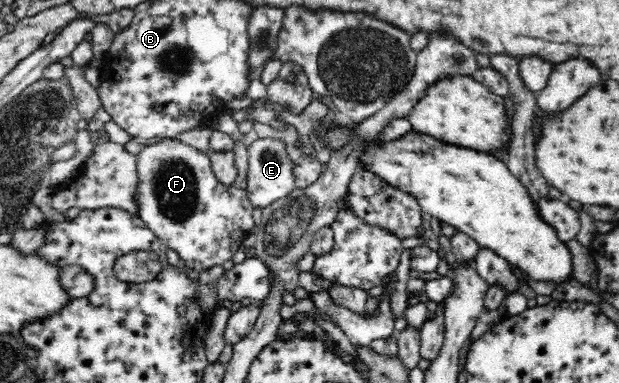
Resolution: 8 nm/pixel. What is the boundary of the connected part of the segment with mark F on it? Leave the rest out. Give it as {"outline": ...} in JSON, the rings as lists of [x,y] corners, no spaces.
{"outline":[[[164,138],[156,144],[146,144],[135,156],[137,185],[134,199],[138,203],[137,216],[144,224],[164,242],[168,248],[178,252],[188,272],[191,268],[200,272],[211,266],[222,265],[230,260],[238,249],[242,249],[243,241],[254,230],[252,219],[253,205],[246,191],[226,186],[215,177],[209,151],[198,151],[178,138]]]}

